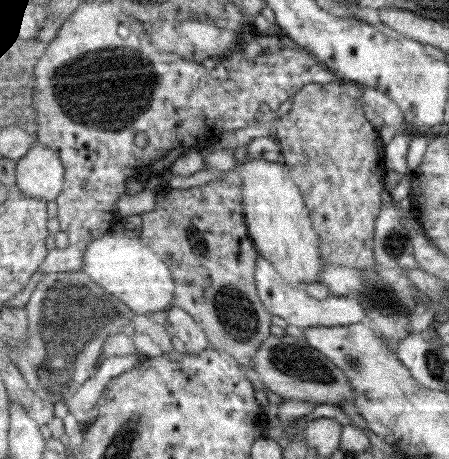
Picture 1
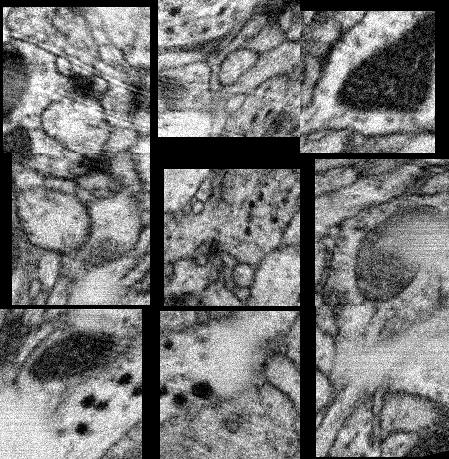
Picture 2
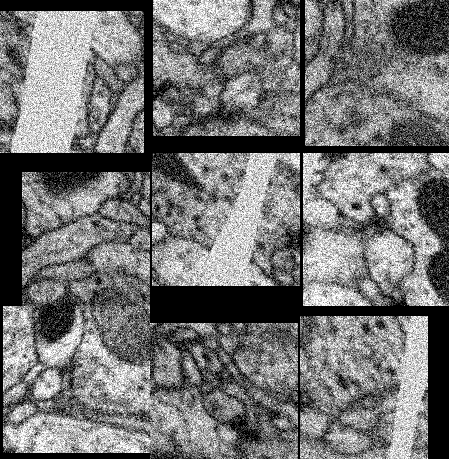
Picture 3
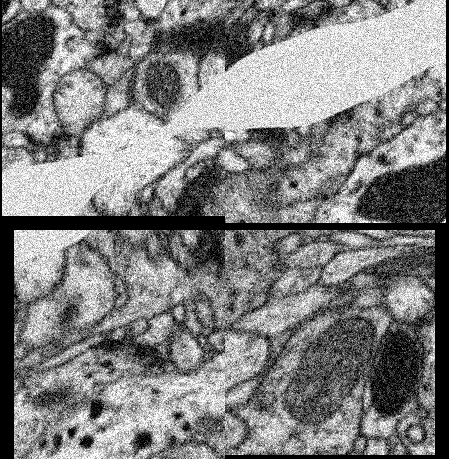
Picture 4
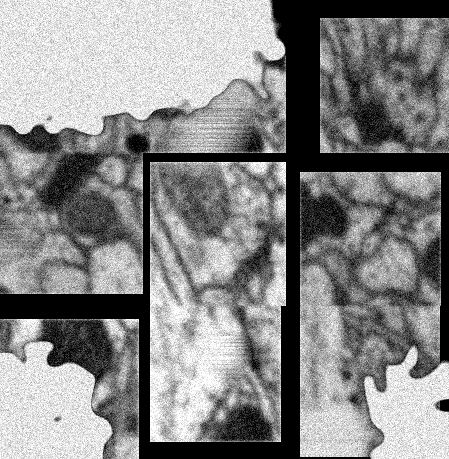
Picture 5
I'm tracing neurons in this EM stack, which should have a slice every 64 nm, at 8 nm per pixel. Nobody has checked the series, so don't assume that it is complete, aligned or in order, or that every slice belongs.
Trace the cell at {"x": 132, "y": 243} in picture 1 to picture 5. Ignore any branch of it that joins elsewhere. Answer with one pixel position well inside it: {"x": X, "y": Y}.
{"x": 119, "y": 289}

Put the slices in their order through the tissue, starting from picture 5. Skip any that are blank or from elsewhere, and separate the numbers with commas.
5, 4, 2, 3, 1

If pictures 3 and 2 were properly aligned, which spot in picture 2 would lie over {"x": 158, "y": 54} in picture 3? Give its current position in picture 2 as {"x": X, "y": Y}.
{"x": 210, "y": 211}

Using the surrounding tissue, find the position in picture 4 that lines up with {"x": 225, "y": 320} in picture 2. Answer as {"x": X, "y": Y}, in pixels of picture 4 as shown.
{"x": 185, "y": 381}

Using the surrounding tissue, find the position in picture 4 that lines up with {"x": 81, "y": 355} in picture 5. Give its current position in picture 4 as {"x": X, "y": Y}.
{"x": 417, "y": 202}

